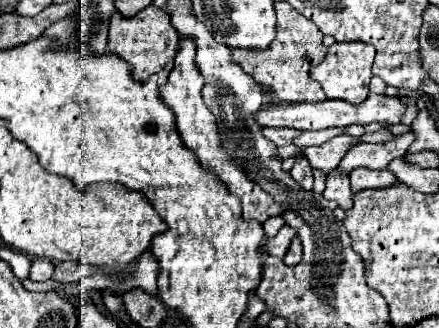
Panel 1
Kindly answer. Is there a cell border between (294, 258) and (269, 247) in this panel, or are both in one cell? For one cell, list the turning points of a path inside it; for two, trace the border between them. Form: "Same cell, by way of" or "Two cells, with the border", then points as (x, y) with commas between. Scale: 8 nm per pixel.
Two cells, with the border (283, 259), (286, 255), (287, 249), (290, 247), (291, 241), (297, 235)

